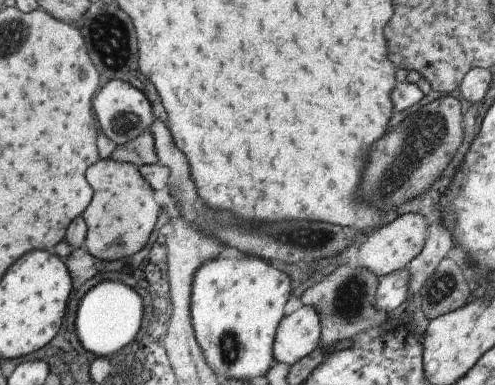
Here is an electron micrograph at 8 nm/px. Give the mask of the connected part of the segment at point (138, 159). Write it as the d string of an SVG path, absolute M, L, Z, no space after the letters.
M143 131L135 139L123 145L115 145L111 152L113 161L126 162L135 165L138 169L141 165L158 163L155 154L154 141L150 132Z

